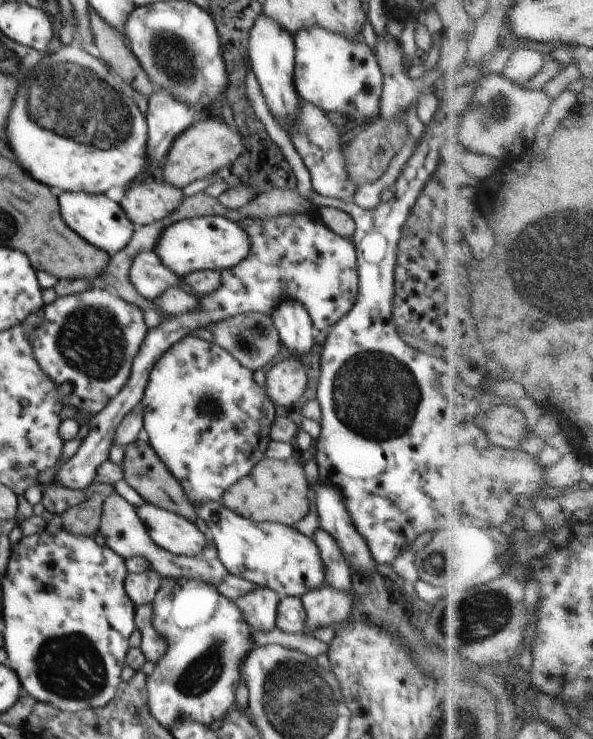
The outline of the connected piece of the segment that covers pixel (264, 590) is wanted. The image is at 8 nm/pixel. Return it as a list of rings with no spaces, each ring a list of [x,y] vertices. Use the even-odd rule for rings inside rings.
[[[256,585],[256,590],[246,592],[244,596],[234,600],[234,604],[240,608],[249,626],[262,632],[270,632],[277,627],[279,600],[277,592],[268,586]]]

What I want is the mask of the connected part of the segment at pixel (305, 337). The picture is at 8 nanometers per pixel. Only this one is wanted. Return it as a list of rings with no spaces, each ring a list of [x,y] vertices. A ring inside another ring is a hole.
[[[286,300],[276,306],[271,317],[284,348],[295,357],[307,361],[315,343],[315,331],[305,306],[294,300]]]

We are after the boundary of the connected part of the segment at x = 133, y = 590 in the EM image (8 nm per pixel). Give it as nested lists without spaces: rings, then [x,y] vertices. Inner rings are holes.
[[[150,568],[142,573],[127,573],[124,580],[126,594],[135,606],[151,604],[160,590],[162,576],[156,570]]]

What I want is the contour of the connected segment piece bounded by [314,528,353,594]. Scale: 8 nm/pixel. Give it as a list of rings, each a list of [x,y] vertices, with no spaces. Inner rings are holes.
[[[318,528],[314,534],[314,542],[324,564],[326,578],[323,586],[342,590],[346,594],[353,592],[351,568],[336,540],[328,536],[328,532]]]

